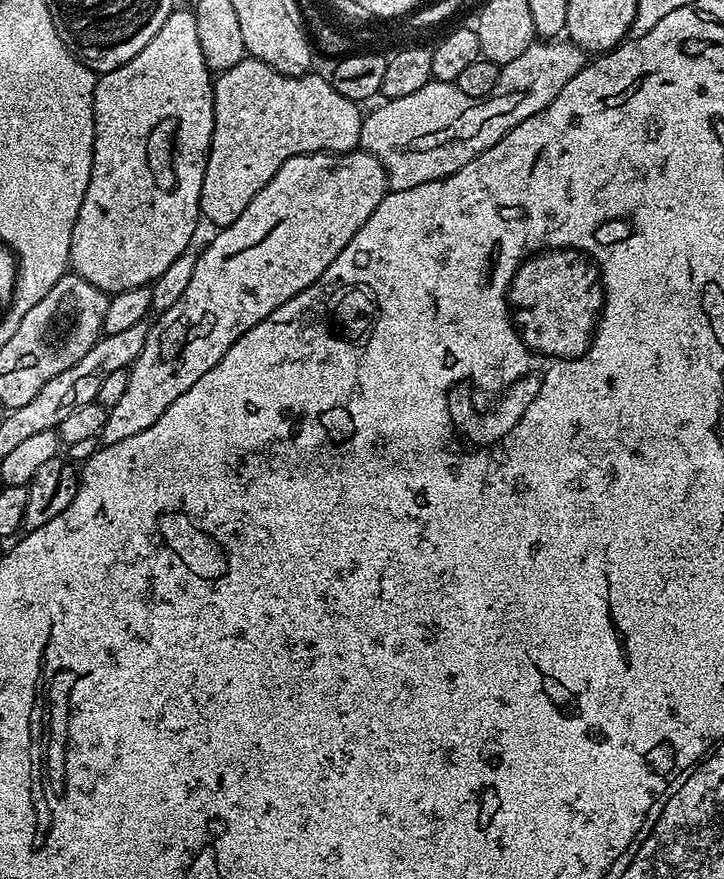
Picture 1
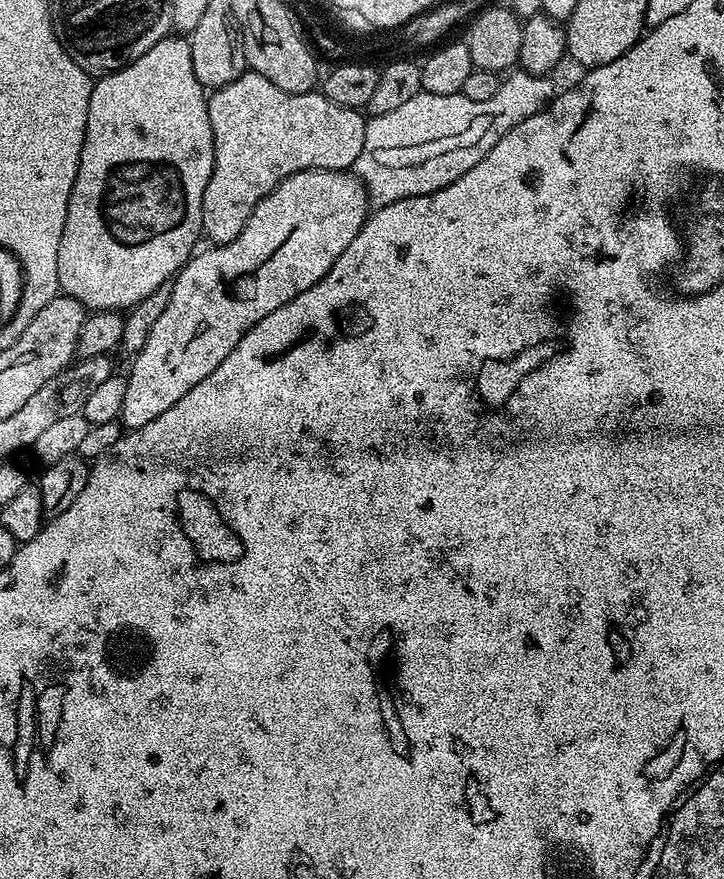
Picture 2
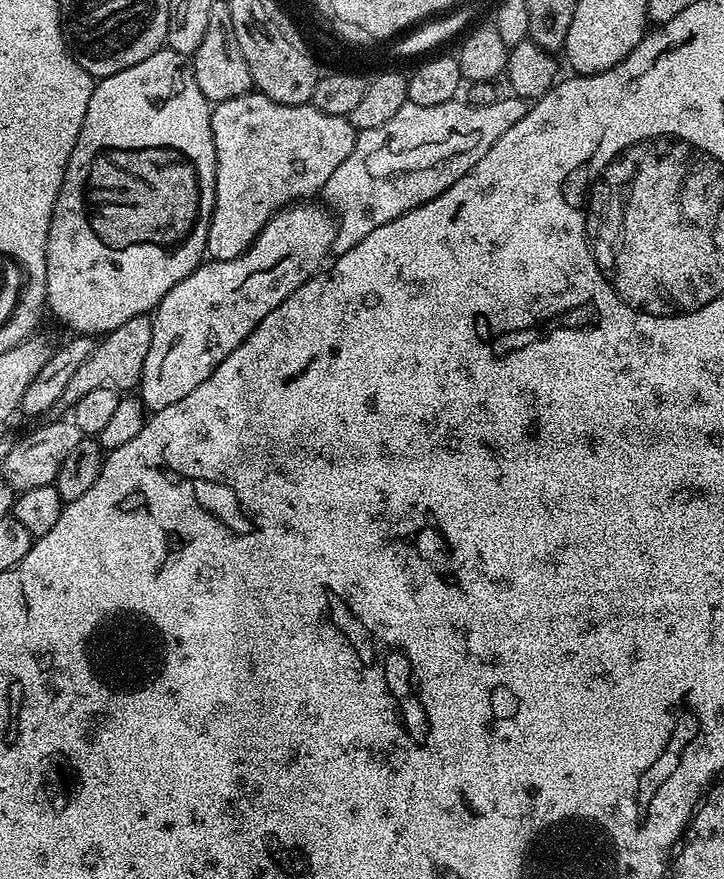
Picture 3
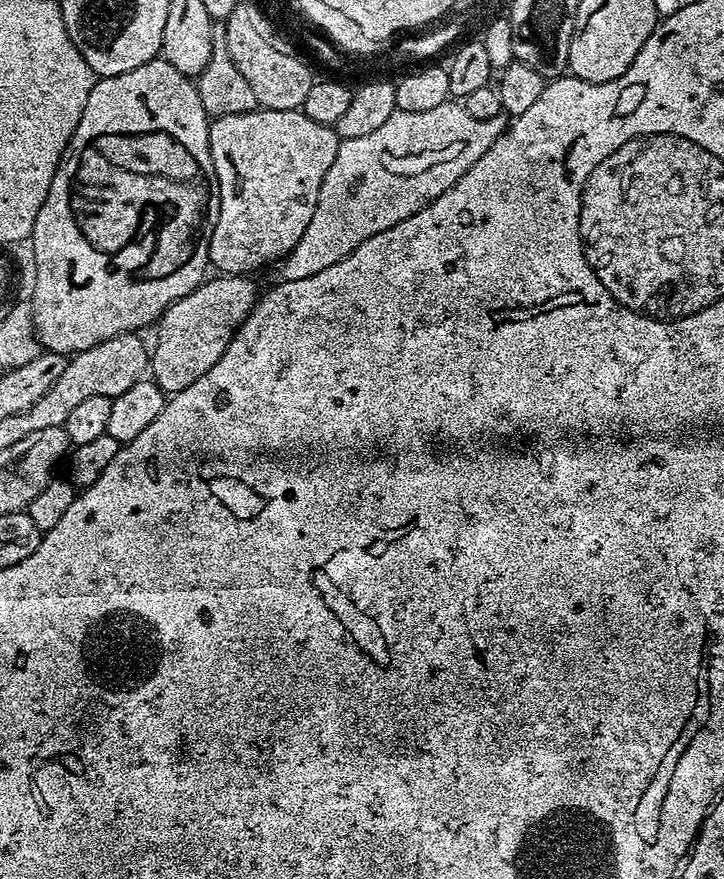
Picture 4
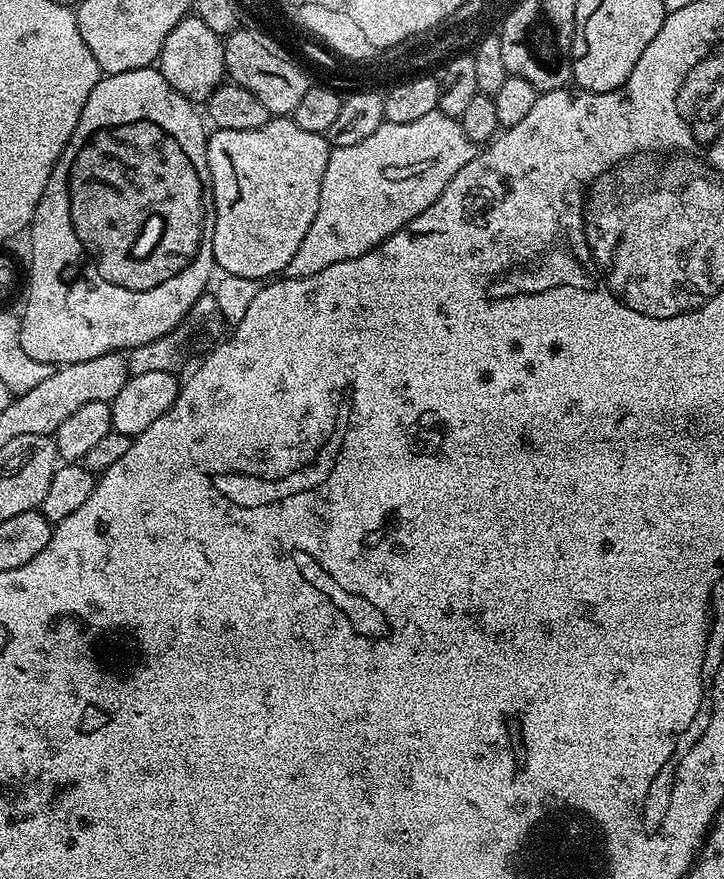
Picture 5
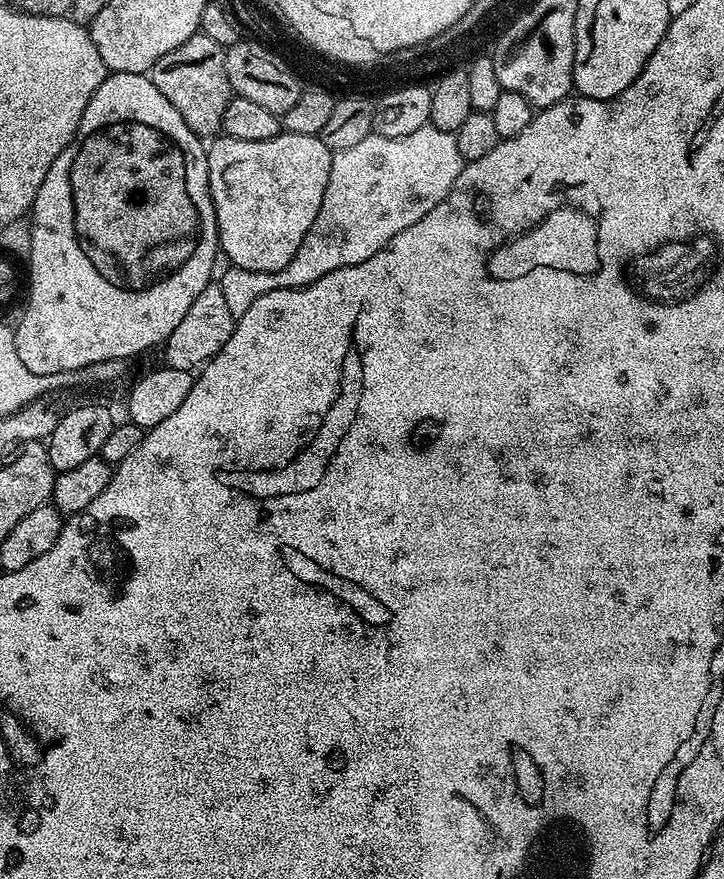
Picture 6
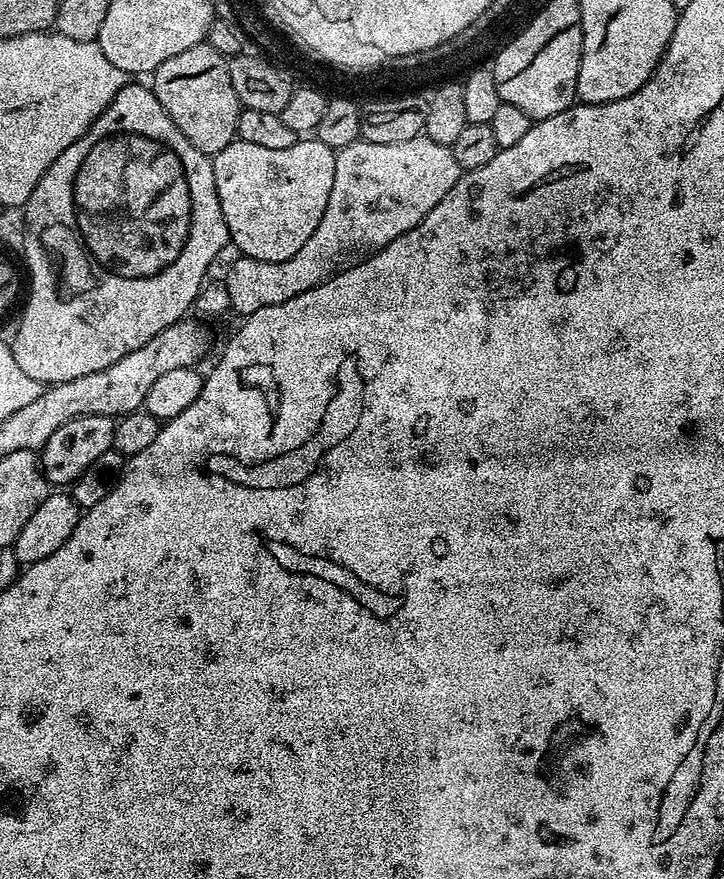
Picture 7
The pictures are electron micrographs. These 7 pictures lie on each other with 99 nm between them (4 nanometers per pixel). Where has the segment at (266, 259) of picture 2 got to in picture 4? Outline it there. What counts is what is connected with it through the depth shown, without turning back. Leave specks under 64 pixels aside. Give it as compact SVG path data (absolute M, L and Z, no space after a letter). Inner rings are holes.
M220 274L215 278L217 280L205 279L199 288L178 298L178 302L171 304L160 316L158 327L155 329L156 345L153 343L150 348L150 376L165 394L181 392L186 390L186 386L190 386L190 382L198 382L198 378L202 378L202 374L206 374L206 370L210 370L210 366L214 366L214 362L222 358L226 346L236 335L236 329L244 323L244 319L256 305L258 291L256 292L256 284L251 275Z

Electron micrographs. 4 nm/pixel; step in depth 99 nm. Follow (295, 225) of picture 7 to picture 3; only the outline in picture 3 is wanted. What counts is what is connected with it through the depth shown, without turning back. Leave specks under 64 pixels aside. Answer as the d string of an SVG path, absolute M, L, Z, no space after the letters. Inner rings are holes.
M255 90L215 105L212 133L216 151L216 201L208 231L207 255L213 260L238 258L281 208L315 197L312 195L323 189L330 174L350 158L358 135L349 117L322 114L311 102L298 106L279 104Z

